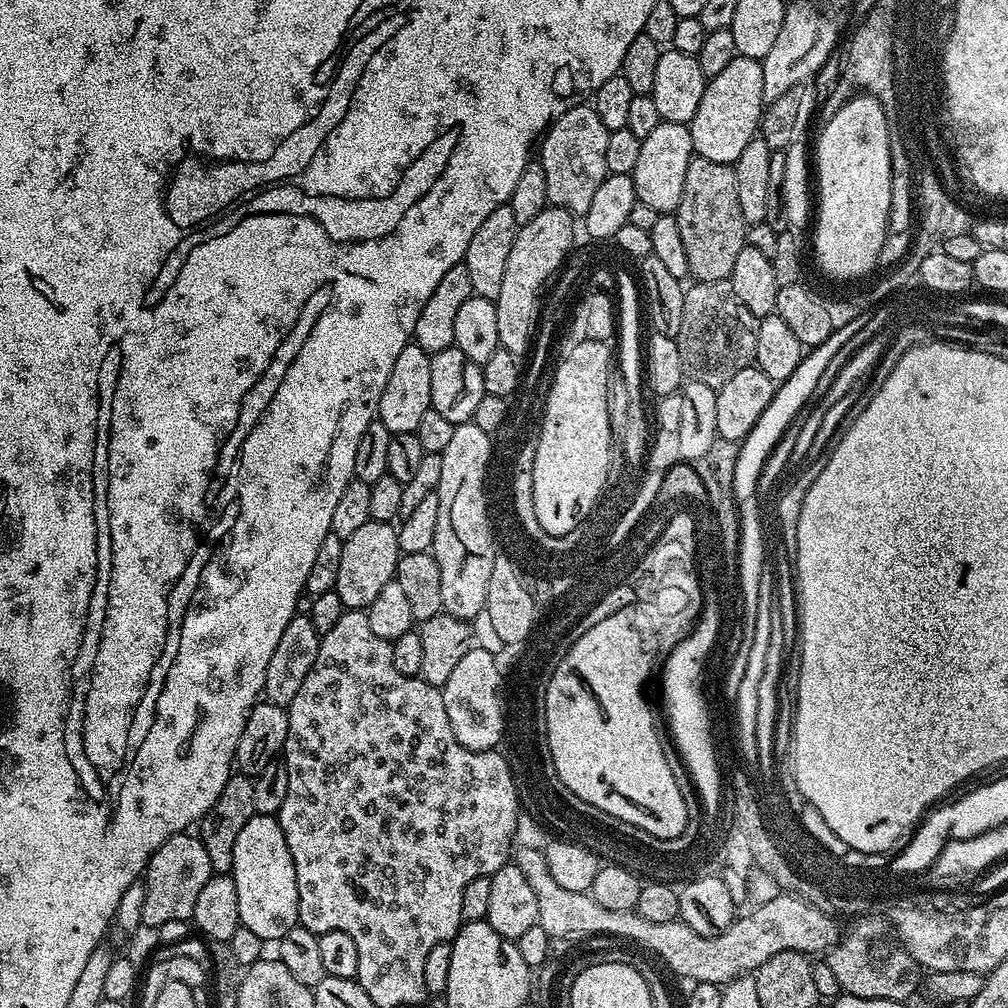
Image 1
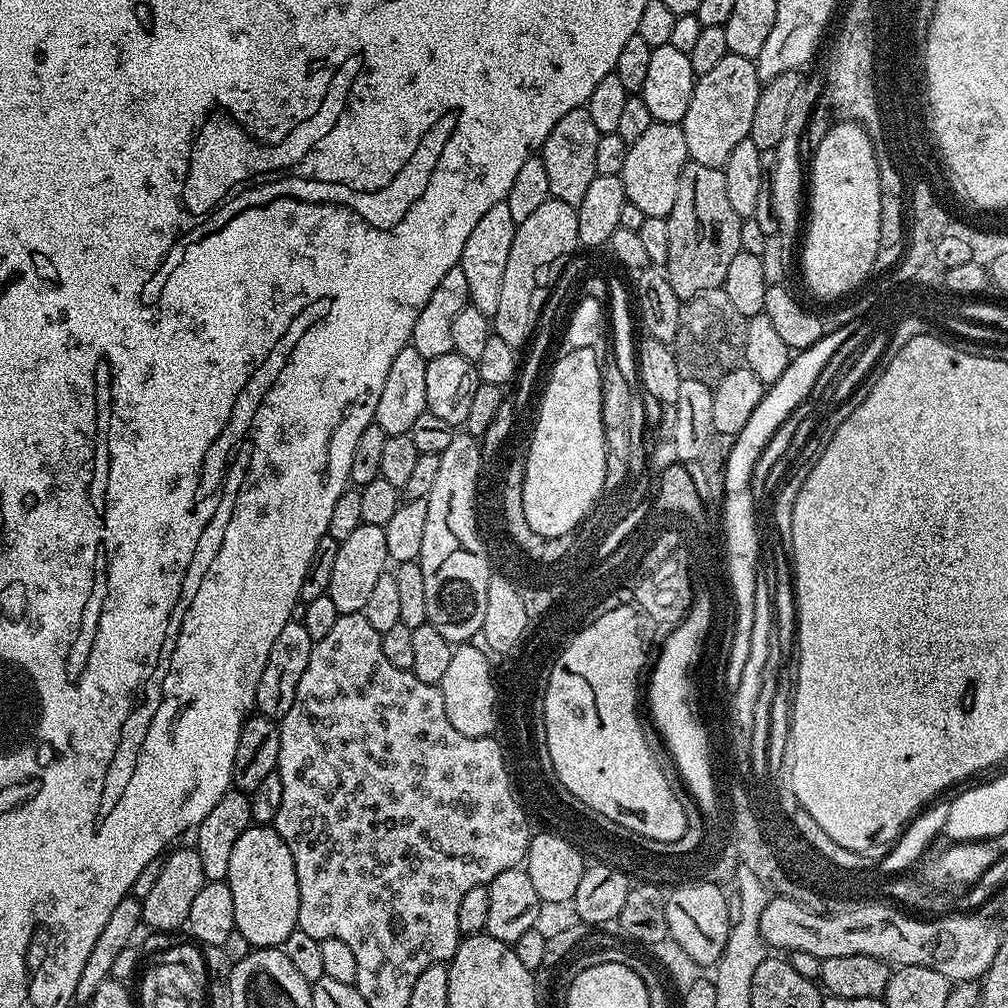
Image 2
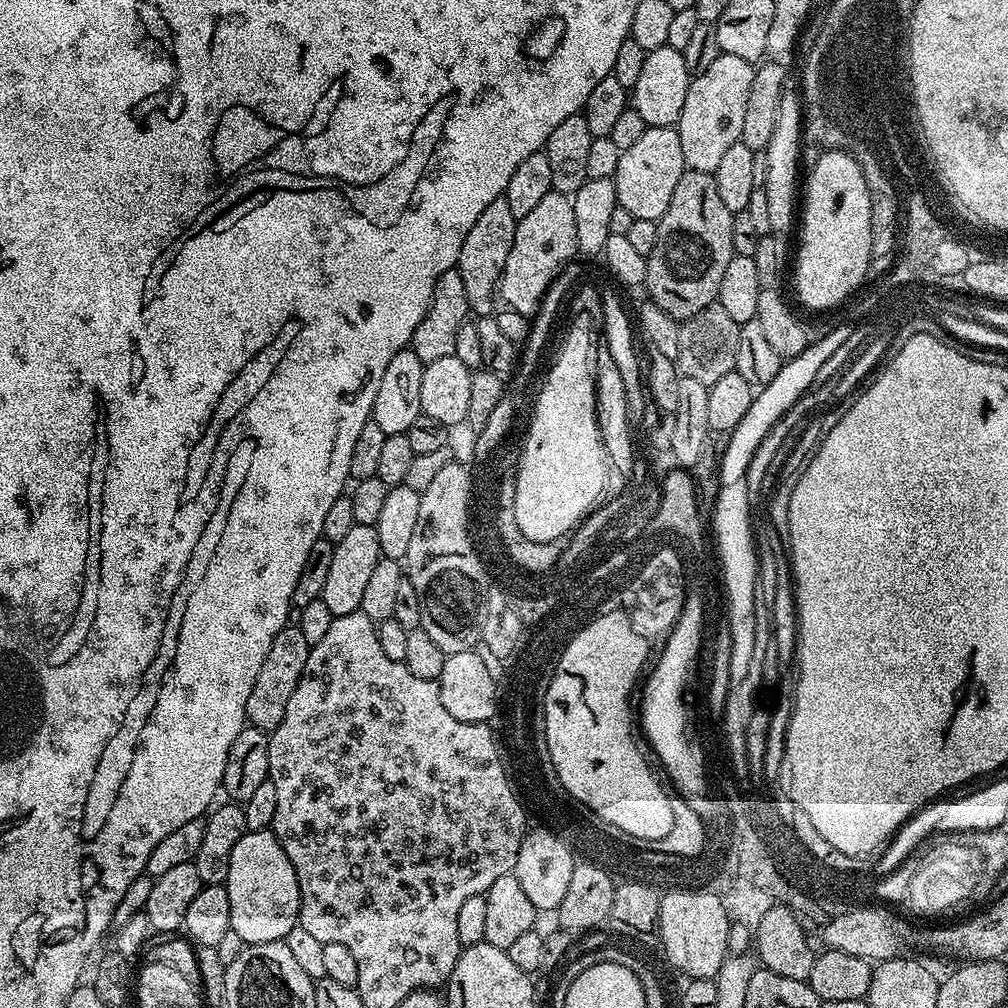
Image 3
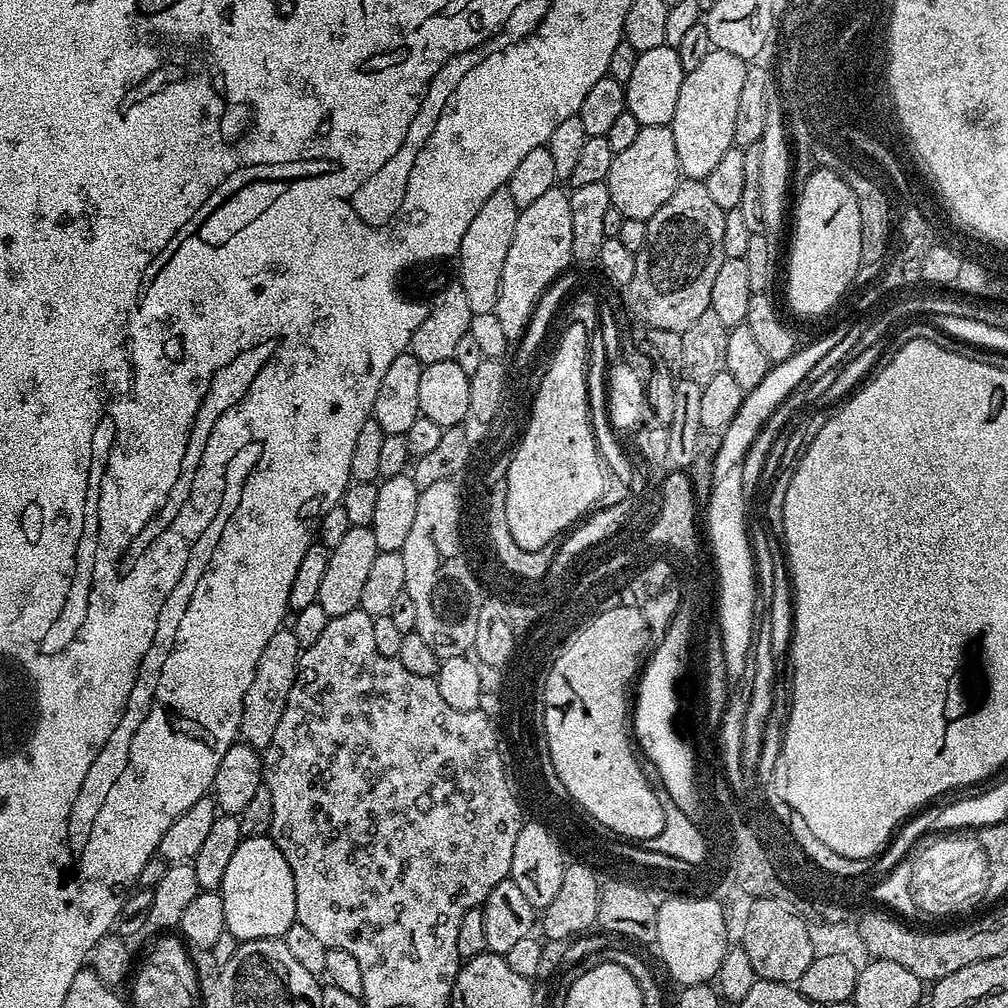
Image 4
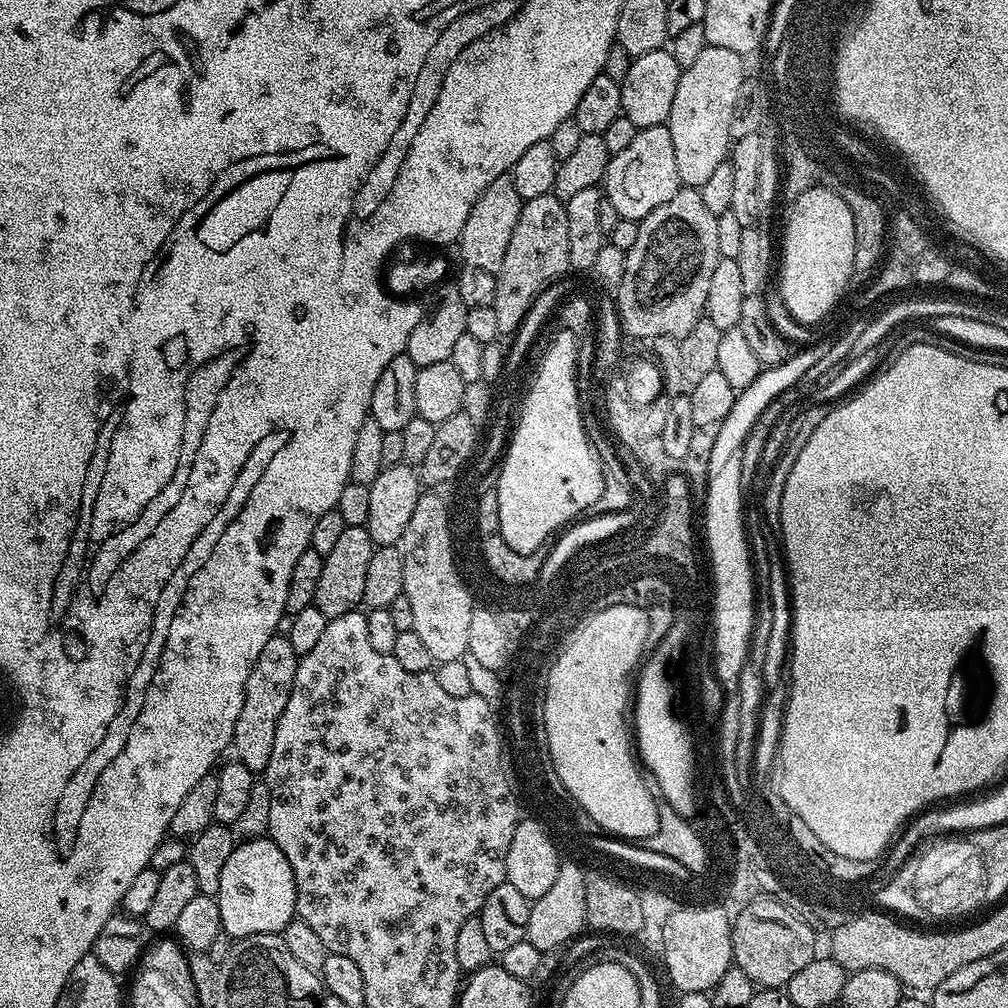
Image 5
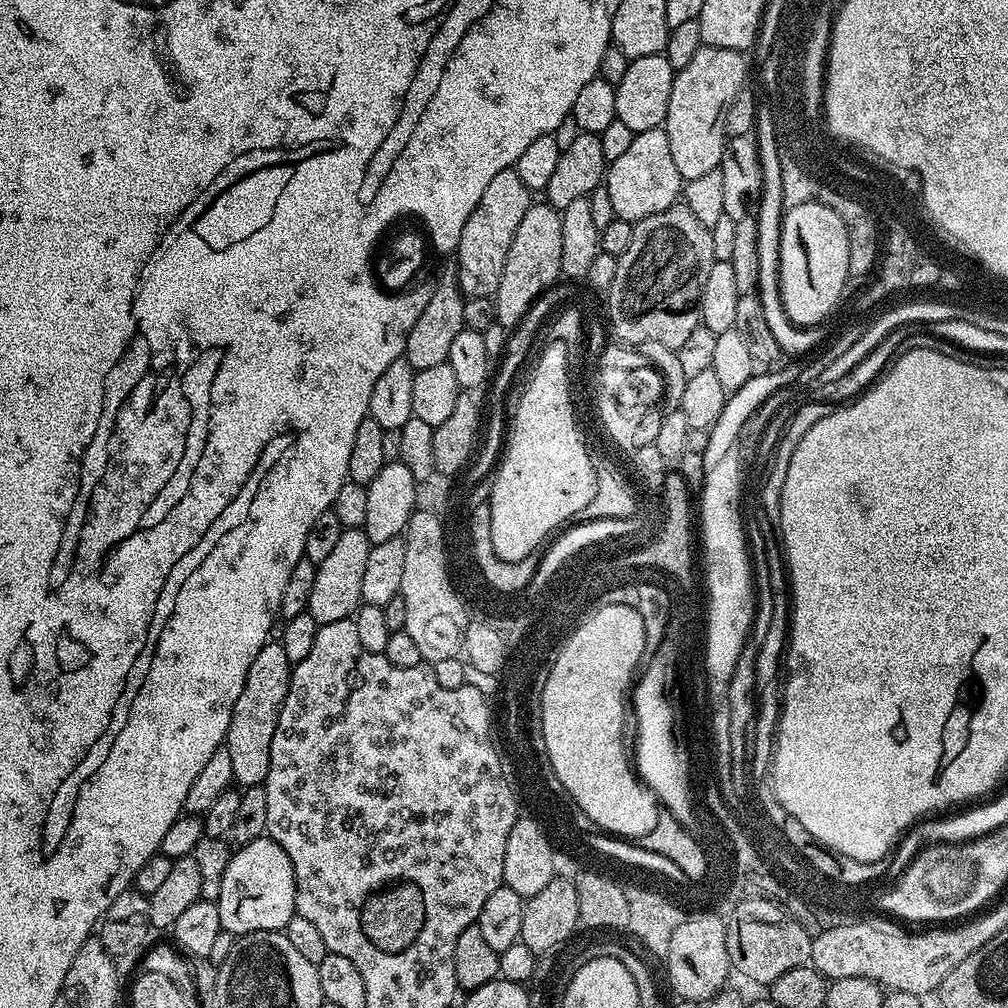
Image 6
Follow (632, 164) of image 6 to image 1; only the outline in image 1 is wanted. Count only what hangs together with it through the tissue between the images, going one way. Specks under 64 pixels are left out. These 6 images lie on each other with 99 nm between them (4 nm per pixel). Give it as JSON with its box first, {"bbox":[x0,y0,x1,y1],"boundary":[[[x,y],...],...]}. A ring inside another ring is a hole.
{"bbox":[631,122,692,214],"boundary":[[[662,122],[651,134],[640,142],[641,152],[634,166],[631,178],[634,182],[636,198],[646,202],[655,212],[661,214],[675,213],[682,202],[682,186],[686,186],[686,166],[690,166],[692,157],[692,129],[687,124]]]}

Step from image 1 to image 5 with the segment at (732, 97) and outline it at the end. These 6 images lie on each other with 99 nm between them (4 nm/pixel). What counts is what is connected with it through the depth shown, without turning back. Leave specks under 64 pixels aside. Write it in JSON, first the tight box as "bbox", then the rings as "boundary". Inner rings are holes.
{"bbox":[667,46,733,189],"boundary":[[[707,46],[689,69],[681,71],[674,103],[667,122],[674,141],[674,159],[678,161],[678,178],[686,188],[700,189],[719,164],[730,156],[733,141],[730,134],[730,113],[722,112],[722,49]]]}

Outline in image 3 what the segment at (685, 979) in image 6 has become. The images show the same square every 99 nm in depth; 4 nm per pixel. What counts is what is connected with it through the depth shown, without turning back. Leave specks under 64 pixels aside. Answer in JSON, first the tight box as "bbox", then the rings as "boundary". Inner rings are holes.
{"bbox":[658,890,729,980],"boundary":[[[668,890],[661,895],[660,898],[660,930],[658,933],[659,947],[664,947],[664,956],[677,968],[680,972],[685,972],[685,977],[694,980],[711,980],[718,974],[718,970],[724,965],[725,960],[728,959],[729,953],[727,948],[727,937],[724,935],[726,925],[724,924],[724,912],[720,912],[720,903],[712,900],[712,895],[708,894],[692,894],[689,890]]]}

